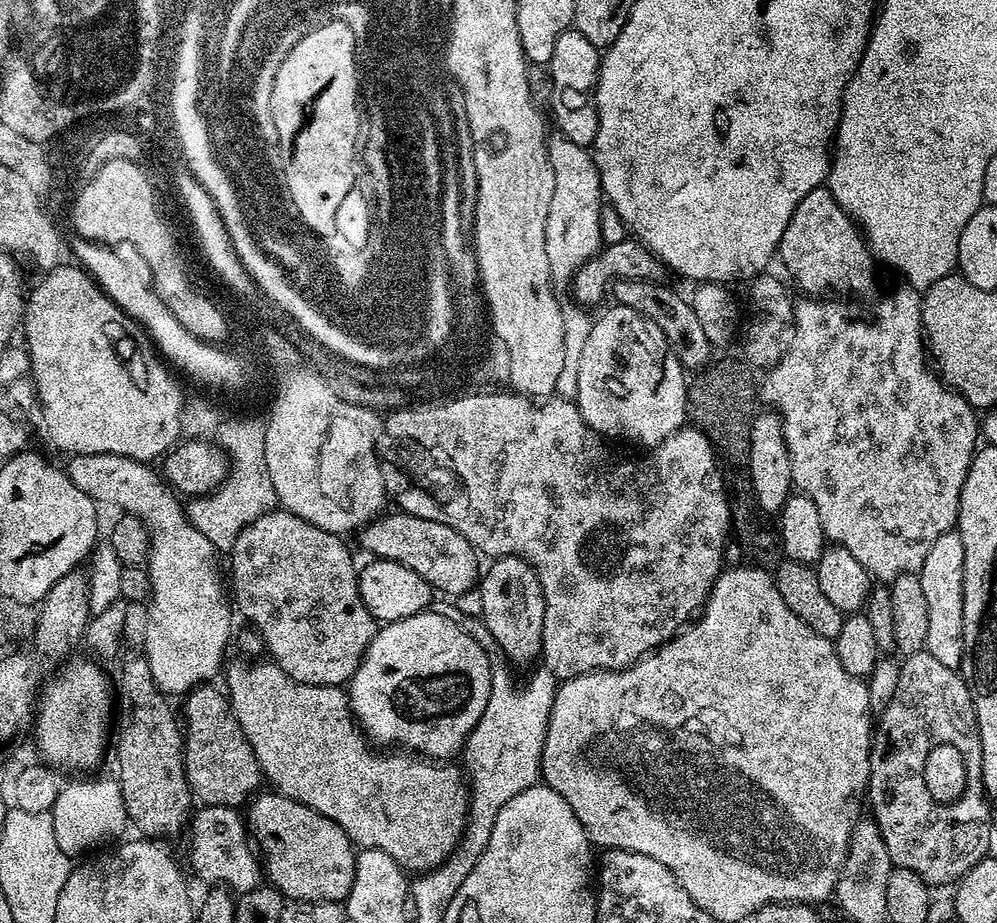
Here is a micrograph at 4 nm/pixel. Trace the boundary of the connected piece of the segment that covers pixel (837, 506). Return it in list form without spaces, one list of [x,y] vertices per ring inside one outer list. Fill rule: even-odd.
[[[911,286],[896,288],[889,296],[884,296],[869,312],[847,312],[840,308],[836,298],[800,298],[794,304],[792,313],[792,329],[780,361],[763,373],[764,381],[759,381],[758,396],[765,400],[769,409],[780,415],[782,430],[786,438],[786,450],[790,450],[790,470],[792,483],[803,495],[814,502],[819,516],[822,518],[822,530],[832,544],[842,546],[862,562],[869,577],[876,582],[891,582],[900,577],[901,572],[919,573],[922,562],[926,562],[926,554],[930,554],[930,546],[942,538],[942,534],[956,528],[956,519],[960,513],[962,486],[966,482],[966,474],[972,465],[972,457],[978,447],[981,435],[981,421],[977,409],[966,402],[944,383],[935,371],[924,365],[926,360],[926,337],[923,333],[921,293]]]

